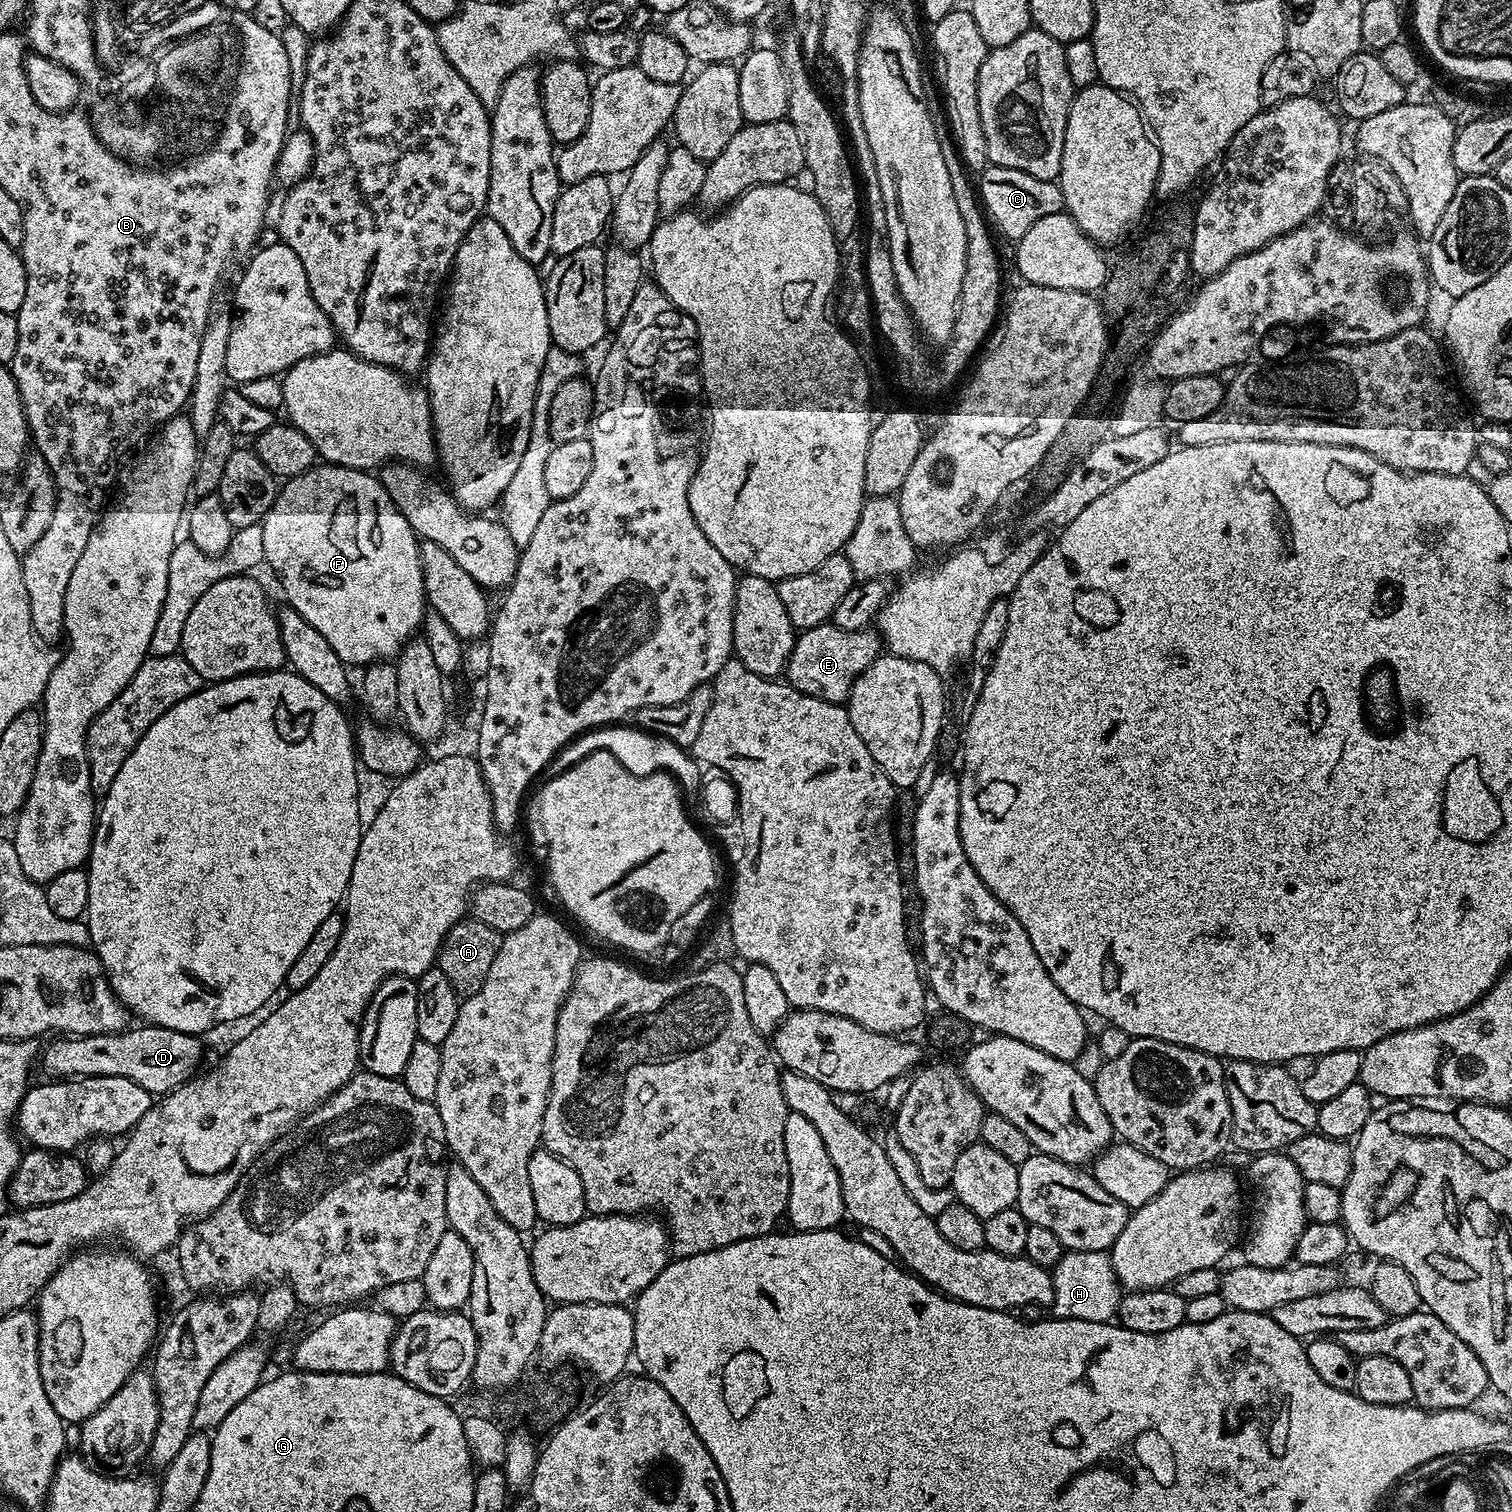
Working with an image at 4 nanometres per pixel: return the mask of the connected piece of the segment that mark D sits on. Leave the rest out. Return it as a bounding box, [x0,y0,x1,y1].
[43,1026,204,1094]

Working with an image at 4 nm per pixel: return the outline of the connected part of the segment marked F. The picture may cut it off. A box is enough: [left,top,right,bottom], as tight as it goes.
[262,462,426,666]

